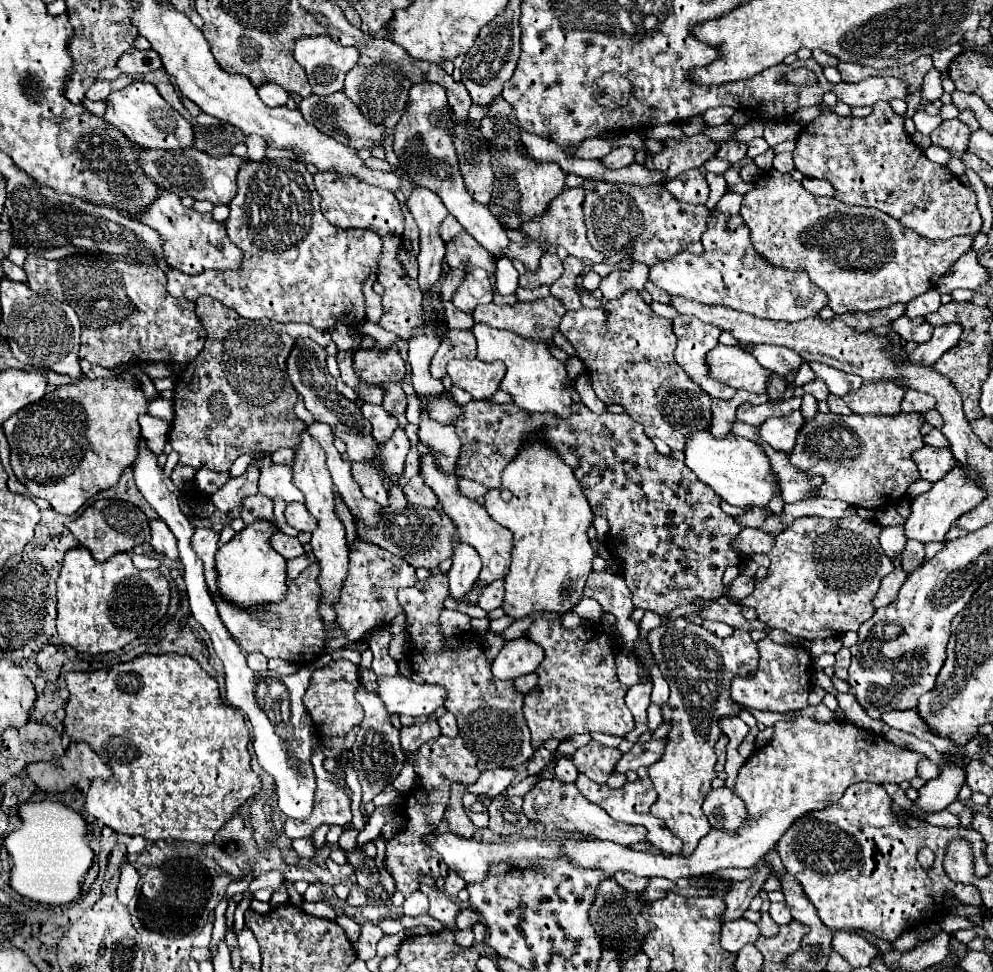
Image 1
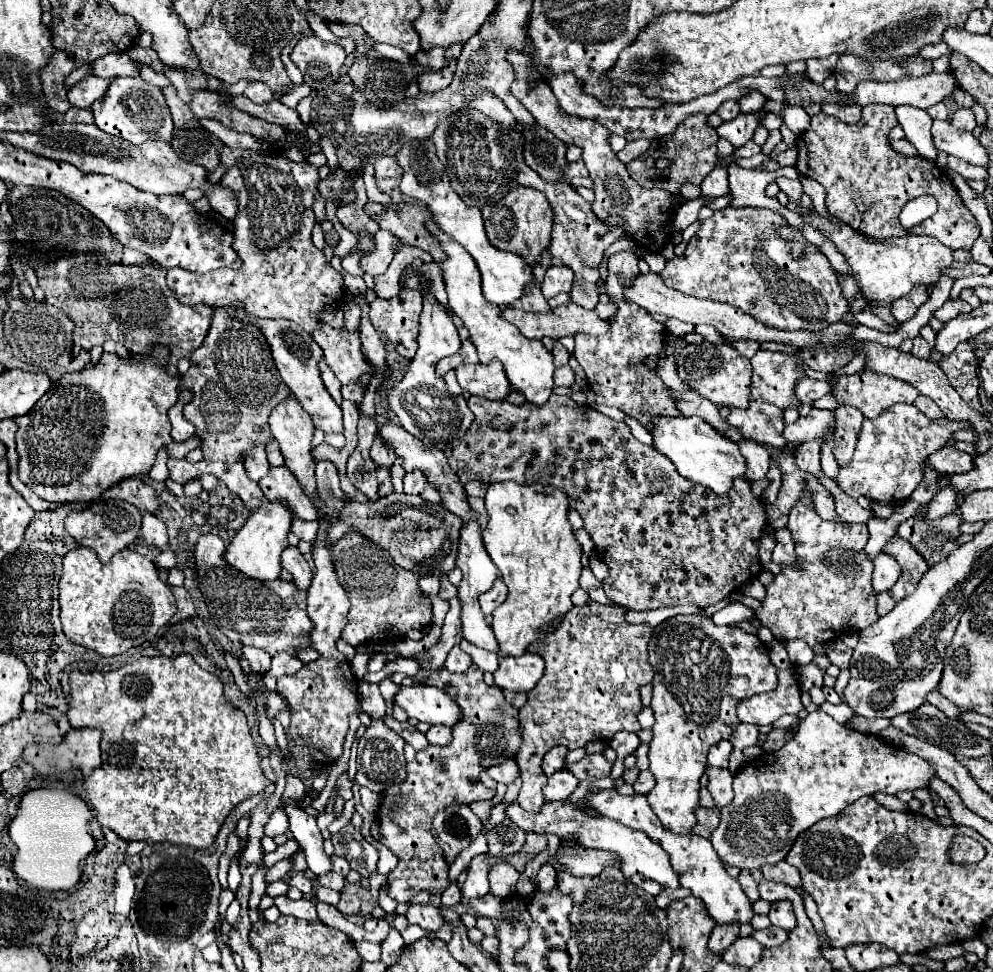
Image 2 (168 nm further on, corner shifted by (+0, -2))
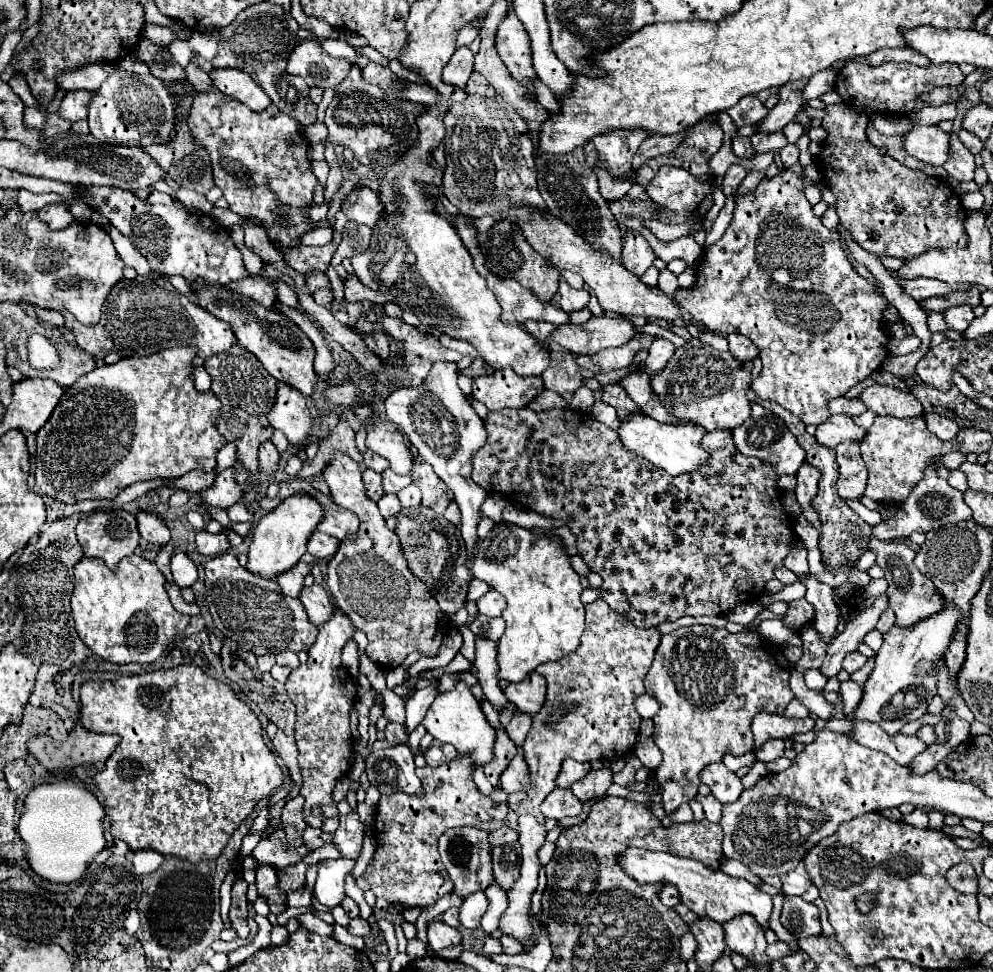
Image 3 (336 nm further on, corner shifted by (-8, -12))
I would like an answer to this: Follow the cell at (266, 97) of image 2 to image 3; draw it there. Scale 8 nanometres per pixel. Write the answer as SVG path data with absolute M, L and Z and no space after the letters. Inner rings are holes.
M213 68L209 76L221 92L225 92L229 98L247 104L251 110L261 112L271 104L269 96L265 96L265 92L253 82L247 72L241 72L237 68Z

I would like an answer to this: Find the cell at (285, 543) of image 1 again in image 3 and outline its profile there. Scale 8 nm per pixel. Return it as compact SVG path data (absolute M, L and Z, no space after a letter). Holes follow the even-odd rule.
M313 584L311 588L303 588L299 600L305 606L311 624L321 626L327 620L331 620L333 604L331 604L331 596L329 596L329 592L325 588L321 588L317 584Z

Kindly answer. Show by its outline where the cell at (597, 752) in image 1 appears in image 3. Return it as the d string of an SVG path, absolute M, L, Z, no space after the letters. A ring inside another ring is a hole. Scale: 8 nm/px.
M599 768L599 770L591 770L585 780L579 780L577 784L571 786L571 792L581 800L581 802L587 802L591 798L597 798L597 796L603 796L607 792L607 788L611 786L613 782L613 772L609 768Z

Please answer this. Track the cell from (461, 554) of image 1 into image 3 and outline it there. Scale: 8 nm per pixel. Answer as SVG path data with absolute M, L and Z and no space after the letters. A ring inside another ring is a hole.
M433 682L429 688L415 690L415 694L407 700L407 714L405 714L405 724L403 724L407 734L413 732L413 728L423 722L435 696L437 696L437 682Z

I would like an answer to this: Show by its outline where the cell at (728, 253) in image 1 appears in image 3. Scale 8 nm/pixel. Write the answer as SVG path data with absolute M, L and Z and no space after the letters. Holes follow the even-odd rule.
M781 170L777 176L773 178L763 178L759 182L759 186L749 192L749 194L739 194L735 198L735 210L733 210L733 218L731 218L731 224L727 228L727 232L721 236L721 240L717 240L713 246L709 246L703 254L703 260L699 262L697 266L697 282L693 288L679 288L677 290L677 300L681 302L681 306L685 306L691 316L699 322L703 322L707 328L711 330L719 330L719 332L725 332L725 334L743 334L747 336L757 348L759 348L759 358L763 362L763 370L761 370L761 376L751 384L755 394L761 398L761 400L775 400L779 402L783 408L787 408L791 414L795 414L797 418L801 418L807 426L809 424L823 424L825 420L829 420L831 412L827 408L827 402L831 398L839 398L839 396L845 396L849 392L849 388L853 388L855 384L859 384L861 380L865 380L871 372L875 372L877 368L881 368L881 364L885 362L885 358L889 356L887 352L887 342L889 342L889 336L887 332L883 330L883 310L889 306L885 296L875 290L875 284L873 282L867 282L863 280L855 270L853 266L849 264L843 248L841 248L841 236L835 232L835 230L829 230L823 226L821 218L813 214L811 210L811 204L809 200L805 198L803 194L805 190L805 184L803 184L803 172L795 172L795 170Z

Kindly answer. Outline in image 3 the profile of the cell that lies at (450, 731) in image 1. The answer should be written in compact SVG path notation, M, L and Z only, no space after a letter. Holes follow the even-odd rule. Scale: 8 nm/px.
M433 740L423 756L427 760L427 766L443 766L443 764L457 758L457 750L451 744L443 744L439 740Z

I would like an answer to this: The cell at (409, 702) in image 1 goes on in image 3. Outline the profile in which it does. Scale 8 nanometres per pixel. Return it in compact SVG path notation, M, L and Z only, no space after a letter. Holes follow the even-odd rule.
M459 680L453 690L443 692L435 698L435 702L431 704L431 708L423 720L423 726L433 738L453 744L457 748L459 756L469 756L475 768L481 768L493 760L495 730L489 726L487 718L481 712L477 698L471 694L469 686L463 680Z

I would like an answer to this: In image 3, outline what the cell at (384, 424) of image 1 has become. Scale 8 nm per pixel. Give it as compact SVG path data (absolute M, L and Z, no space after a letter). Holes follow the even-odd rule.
M393 470L383 472L383 492L385 494L397 494L399 490L403 490L409 484L411 484L411 478L407 478L407 476L399 476Z

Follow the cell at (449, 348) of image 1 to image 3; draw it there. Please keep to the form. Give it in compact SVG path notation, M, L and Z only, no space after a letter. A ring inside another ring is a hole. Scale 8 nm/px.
M475 358L473 360L473 364L467 368L467 370L463 370L461 374L467 374L467 376L471 376L471 378L475 378L475 376L483 376L483 374L493 374L495 370L483 360L483 358Z

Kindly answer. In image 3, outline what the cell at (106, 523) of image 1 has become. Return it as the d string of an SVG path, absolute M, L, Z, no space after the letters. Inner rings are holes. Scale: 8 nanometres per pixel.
M117 508L117 510L105 510L105 512L93 512L79 520L75 528L77 540L89 558L101 558L107 568L117 568L121 558L127 558L135 552L139 546L139 532L137 532L137 520L133 514Z

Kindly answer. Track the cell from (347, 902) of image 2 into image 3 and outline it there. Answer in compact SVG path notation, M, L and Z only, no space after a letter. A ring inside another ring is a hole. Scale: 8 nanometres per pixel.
M355 918L355 920L349 922L347 930L349 930L351 934L355 934L355 936L367 936L367 934L371 932L371 926L369 926L367 920L363 920L363 918Z

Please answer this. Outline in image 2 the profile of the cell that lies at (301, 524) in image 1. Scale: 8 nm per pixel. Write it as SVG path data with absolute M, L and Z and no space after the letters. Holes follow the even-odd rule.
M293 518L293 524L291 524L291 532L297 538L307 540L307 542L313 542L315 540L317 528L319 528L317 522L307 522L307 520L301 520L301 518Z

